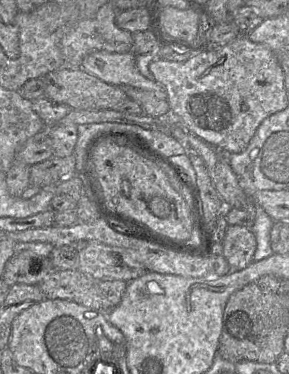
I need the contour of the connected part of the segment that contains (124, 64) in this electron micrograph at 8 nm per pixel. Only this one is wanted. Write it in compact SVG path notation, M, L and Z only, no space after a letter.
M96 51L83 59L81 69L108 84L150 91L157 98L167 100L165 88L139 72L136 66L136 58L137 56L133 52Z

